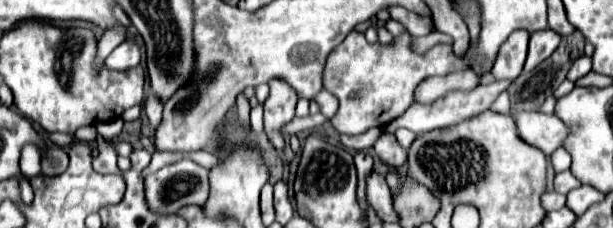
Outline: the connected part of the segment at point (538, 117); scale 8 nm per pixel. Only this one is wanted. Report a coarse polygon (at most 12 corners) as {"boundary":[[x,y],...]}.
{"boundary":[[513,112],[519,138],[549,156],[567,126],[557,116]]}

